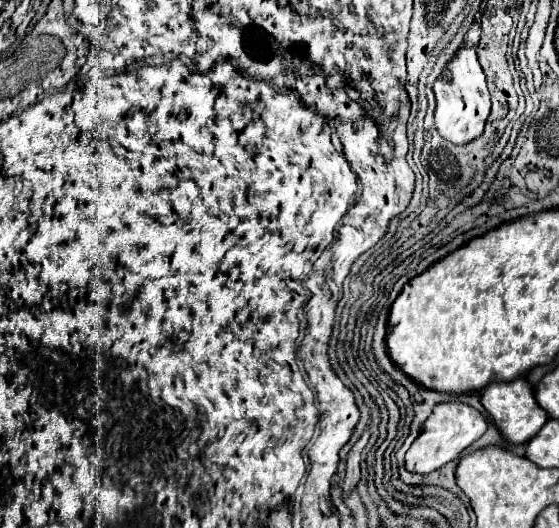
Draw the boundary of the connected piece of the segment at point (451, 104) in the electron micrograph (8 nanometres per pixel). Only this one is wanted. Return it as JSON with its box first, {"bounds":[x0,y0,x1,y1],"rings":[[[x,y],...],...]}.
{"bounds":[433,24,491,146],"rings":[[[473,24],[469,28],[457,56],[447,64],[447,68],[443,70],[443,74],[437,78],[437,82],[433,86],[433,92],[437,98],[435,126],[437,126],[439,134],[455,146],[465,146],[465,144],[473,142],[475,138],[479,138],[483,134],[483,128],[485,128],[485,122],[487,122],[489,110],[491,110],[485,74],[477,60],[479,34],[481,34],[481,26]]]}

